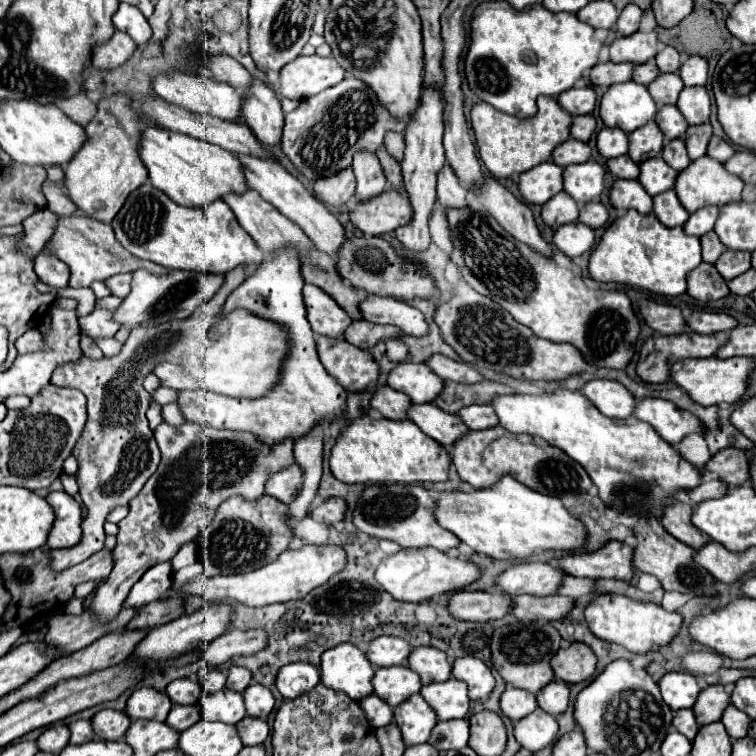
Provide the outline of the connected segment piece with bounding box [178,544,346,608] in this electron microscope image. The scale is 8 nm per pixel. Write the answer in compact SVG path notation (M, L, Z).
M304 544L296 550L286 550L280 554L280 558L260 570L248 572L248 574L232 574L232 576L216 576L216 578L206 578L198 576L190 582L180 584L180 592L184 594L198 594L204 596L206 600L234 600L236 604L246 604L246 606L268 606L276 602L288 602L288 600L300 600L314 588L326 584L332 576L340 574L346 566L346 552L340 546L324 544L324 546L314 546L314 544Z

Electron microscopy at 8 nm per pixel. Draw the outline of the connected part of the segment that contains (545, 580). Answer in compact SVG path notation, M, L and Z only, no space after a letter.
M526 562L508 568L496 578L496 584L508 596L532 594L532 596L550 596L556 594L566 572L542 562Z

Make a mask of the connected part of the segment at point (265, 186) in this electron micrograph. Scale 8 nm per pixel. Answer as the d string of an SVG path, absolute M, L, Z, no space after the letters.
M240 156L240 160L244 162L244 172L248 178L248 186L252 190L256 190L266 202L270 202L274 208L278 208L286 218L296 222L308 234L308 238L314 242L314 246L320 252L326 252L330 256L340 254L340 248L346 240L344 226L338 222L338 218L322 202L318 202L302 186L302 182L298 178L294 178L282 164L272 162L272 160L260 160L256 156Z

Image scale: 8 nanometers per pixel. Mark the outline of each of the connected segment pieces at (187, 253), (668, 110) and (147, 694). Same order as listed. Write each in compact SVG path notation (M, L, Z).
M150 182L134 190L120 212L112 220L118 242L134 256L152 260L168 270L196 270L226 274L236 266L260 266L264 254L252 242L252 238L238 226L238 220L230 206L220 200L204 210L192 210L176 206L166 194L160 194Z
M662 106L656 112L656 124L662 130L662 134L672 140L672 138L682 138L684 130L688 128L688 122L682 118L680 110L676 106Z
M136 688L126 704L126 714L130 720L158 720L164 722L168 712L172 708L170 698L164 692L158 692L154 688Z

